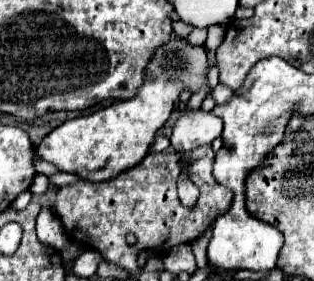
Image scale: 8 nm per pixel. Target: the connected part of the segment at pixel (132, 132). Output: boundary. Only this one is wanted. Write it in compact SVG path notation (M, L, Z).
M175 37L157 49L155 57L147 65L147 79L135 99L117 101L107 109L65 121L41 141L37 153L45 161L53 163L59 171L81 175L93 183L109 181L143 161L155 141L157 131L169 119L181 89L199 89L203 85L207 85L205 49Z

